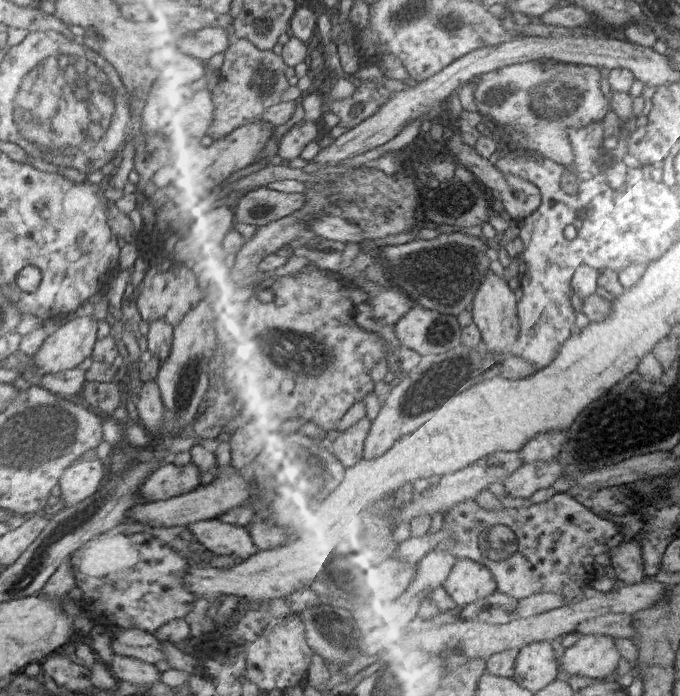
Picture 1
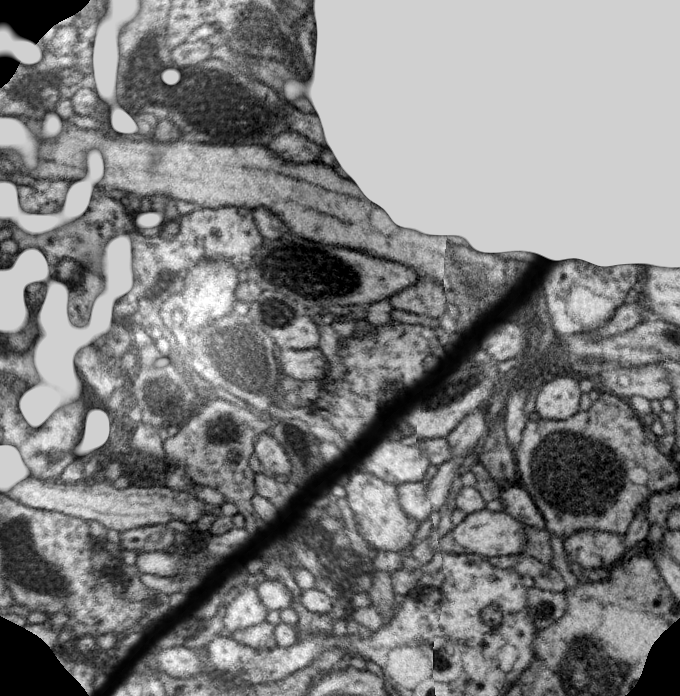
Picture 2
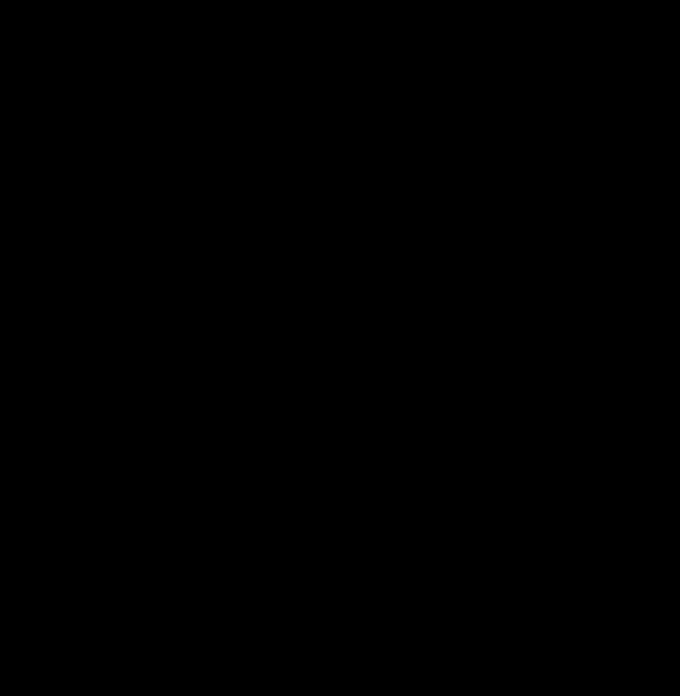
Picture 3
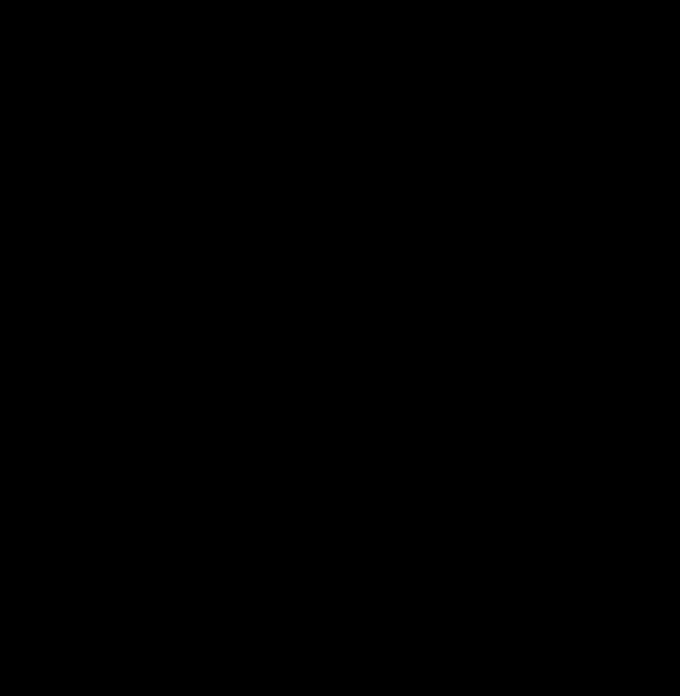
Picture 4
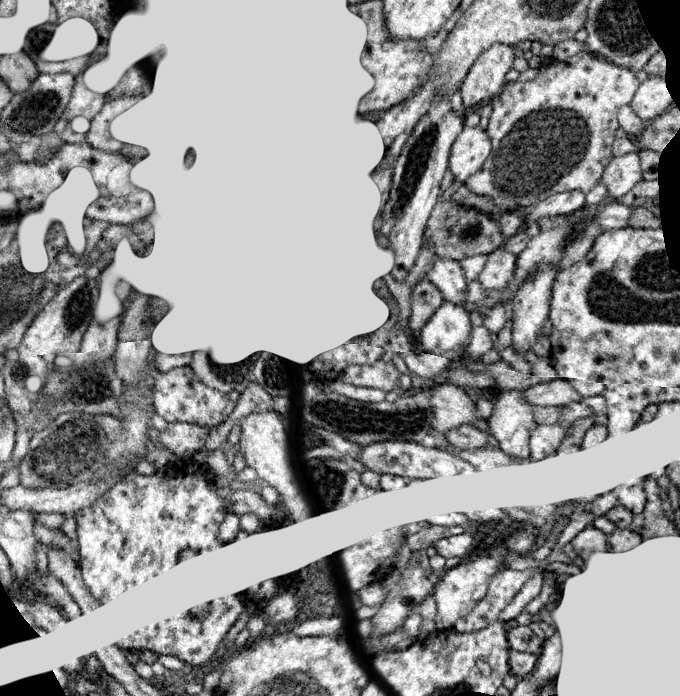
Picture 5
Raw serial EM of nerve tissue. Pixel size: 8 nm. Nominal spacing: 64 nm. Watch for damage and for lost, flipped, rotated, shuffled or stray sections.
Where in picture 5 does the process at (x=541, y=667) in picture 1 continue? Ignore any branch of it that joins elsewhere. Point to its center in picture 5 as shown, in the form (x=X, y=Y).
(x=17, y=71)

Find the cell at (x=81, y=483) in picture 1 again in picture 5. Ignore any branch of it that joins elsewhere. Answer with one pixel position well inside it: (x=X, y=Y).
(x=468, y=151)

